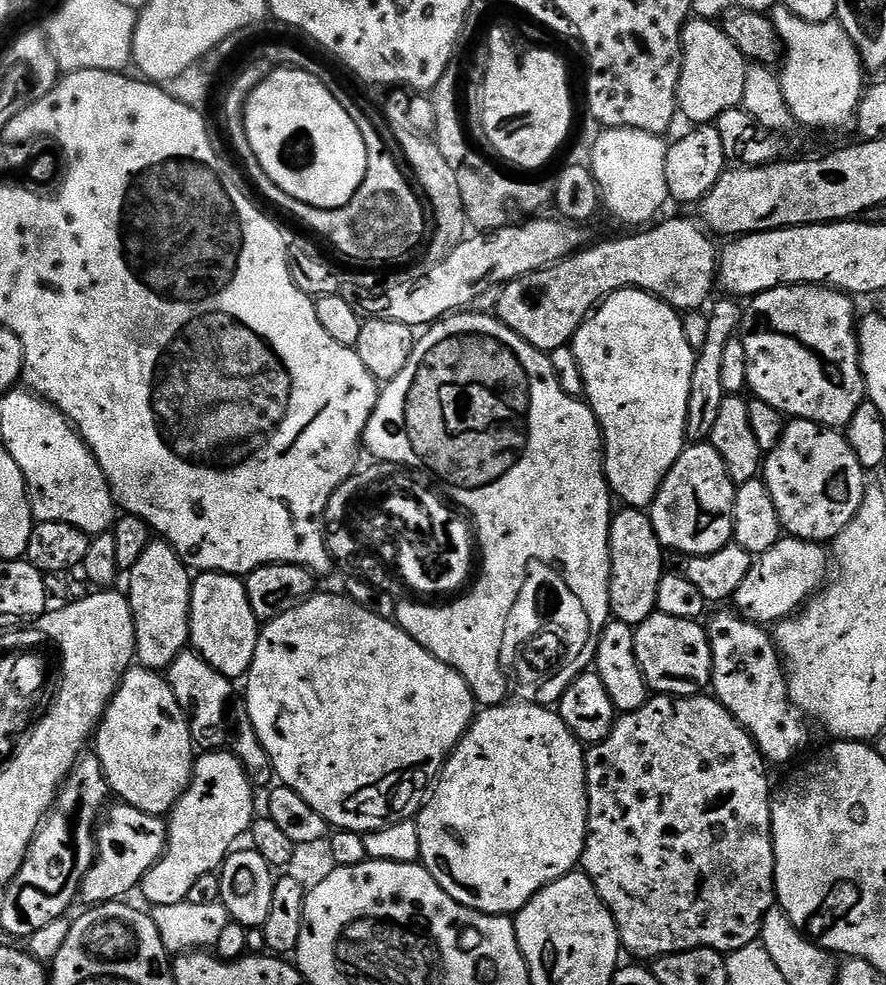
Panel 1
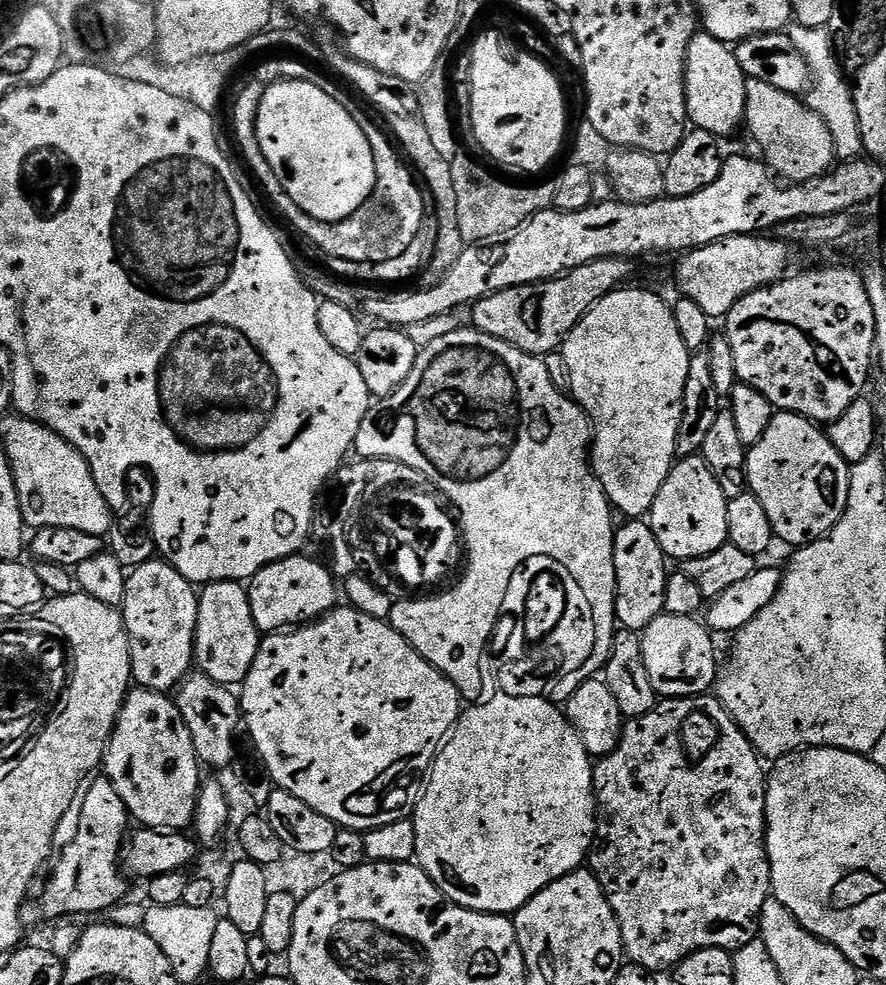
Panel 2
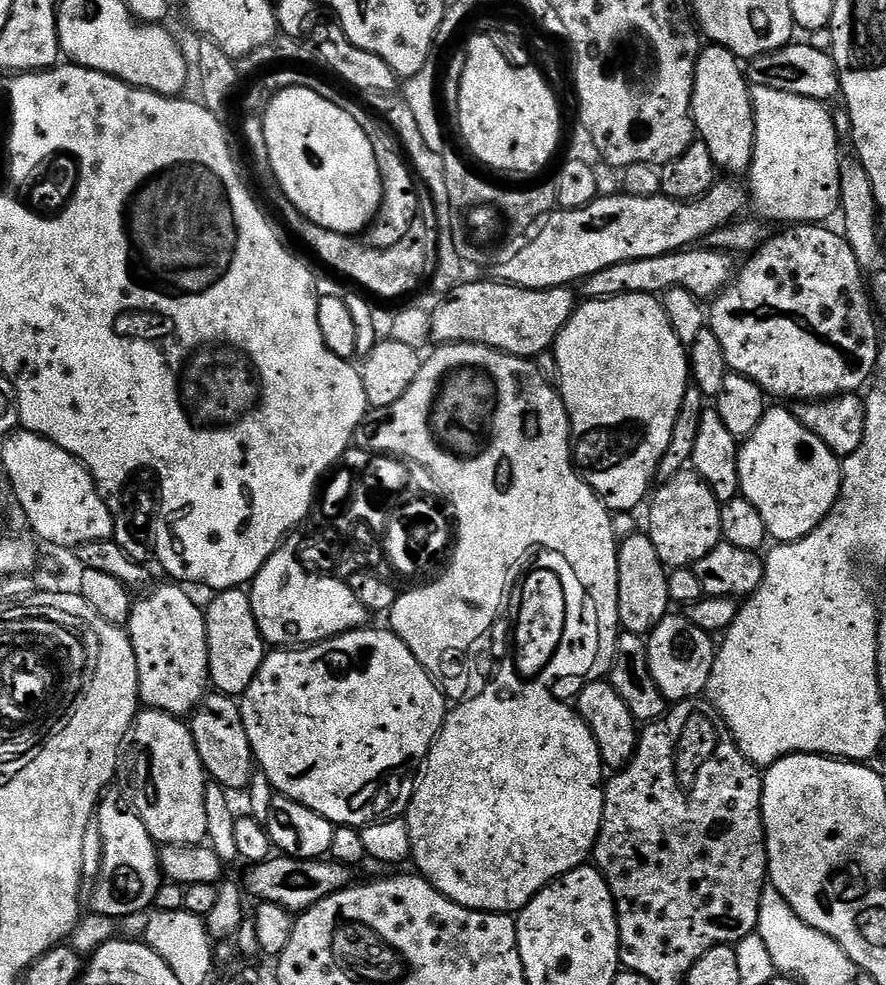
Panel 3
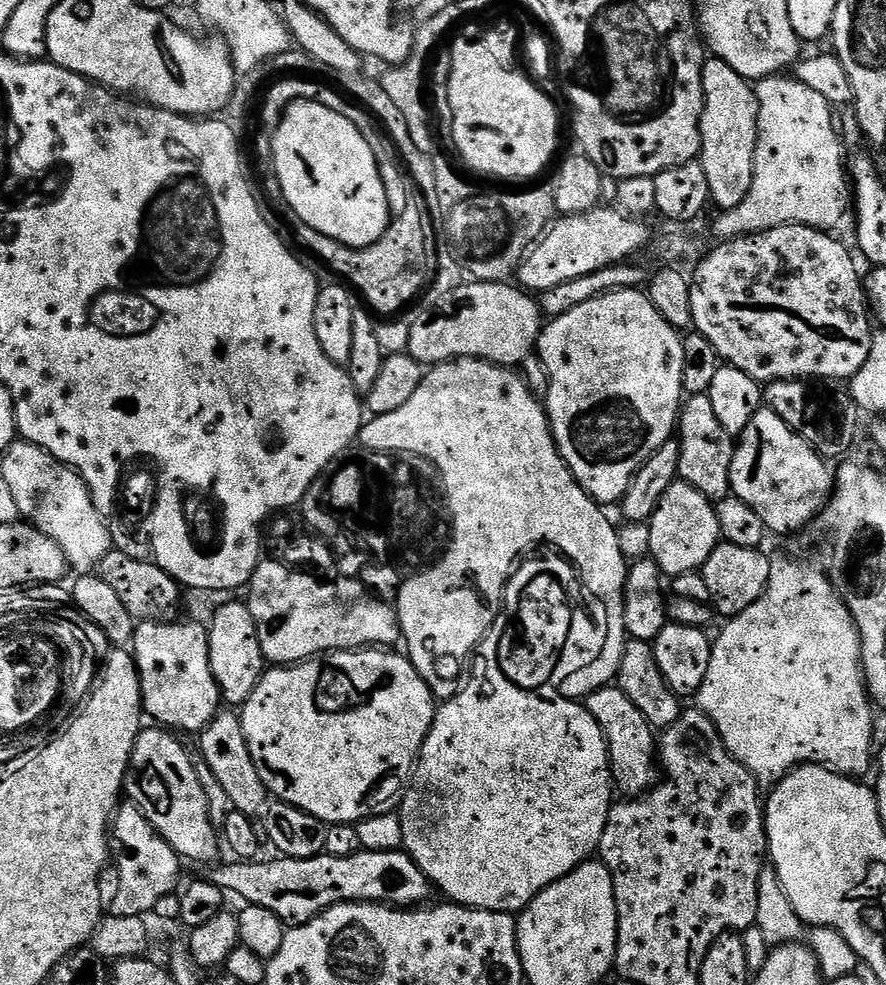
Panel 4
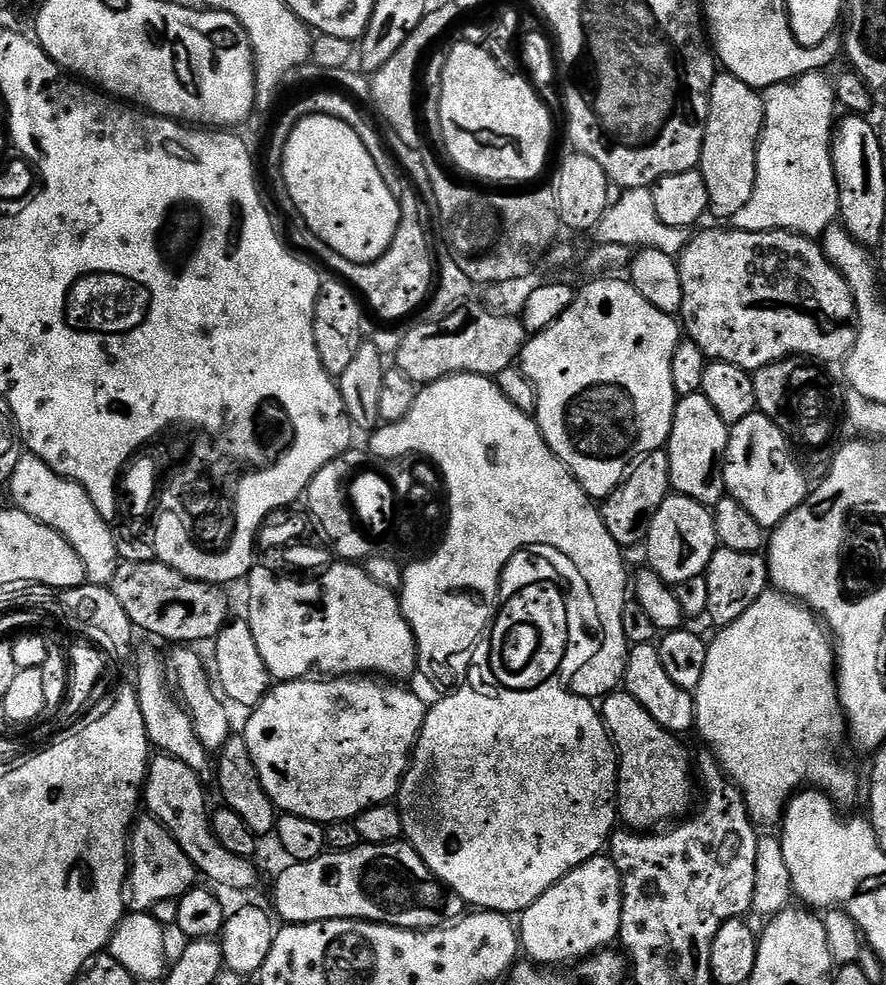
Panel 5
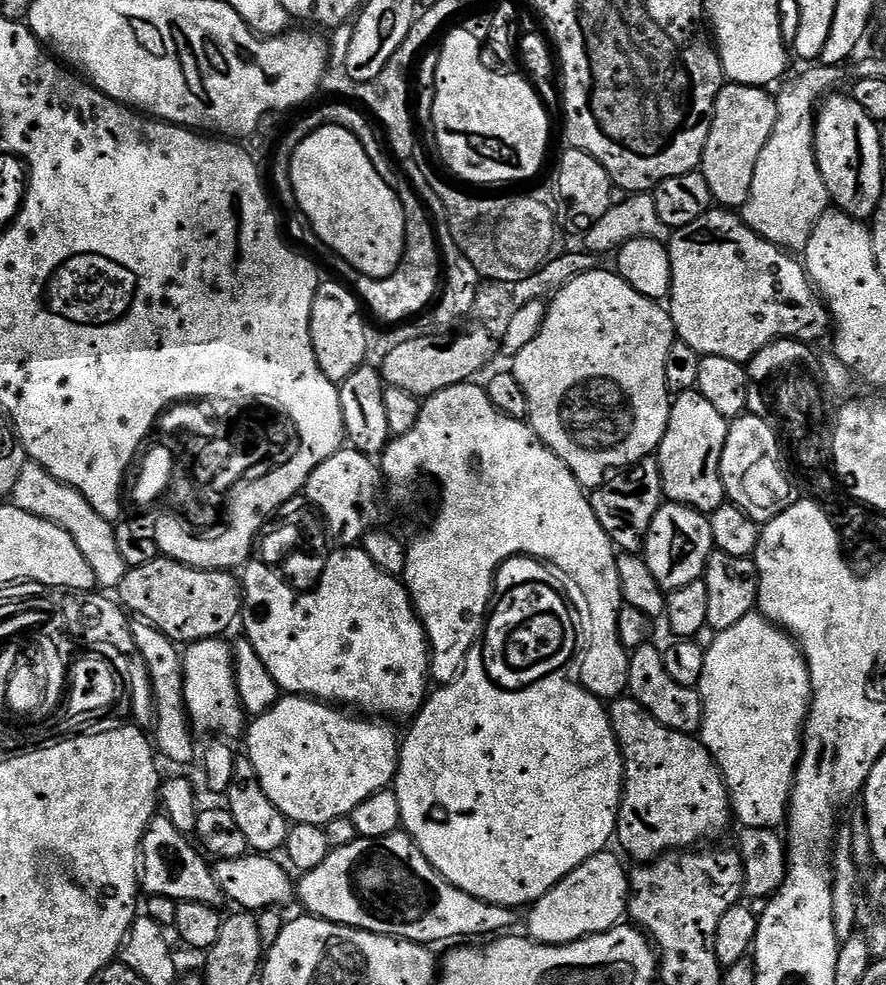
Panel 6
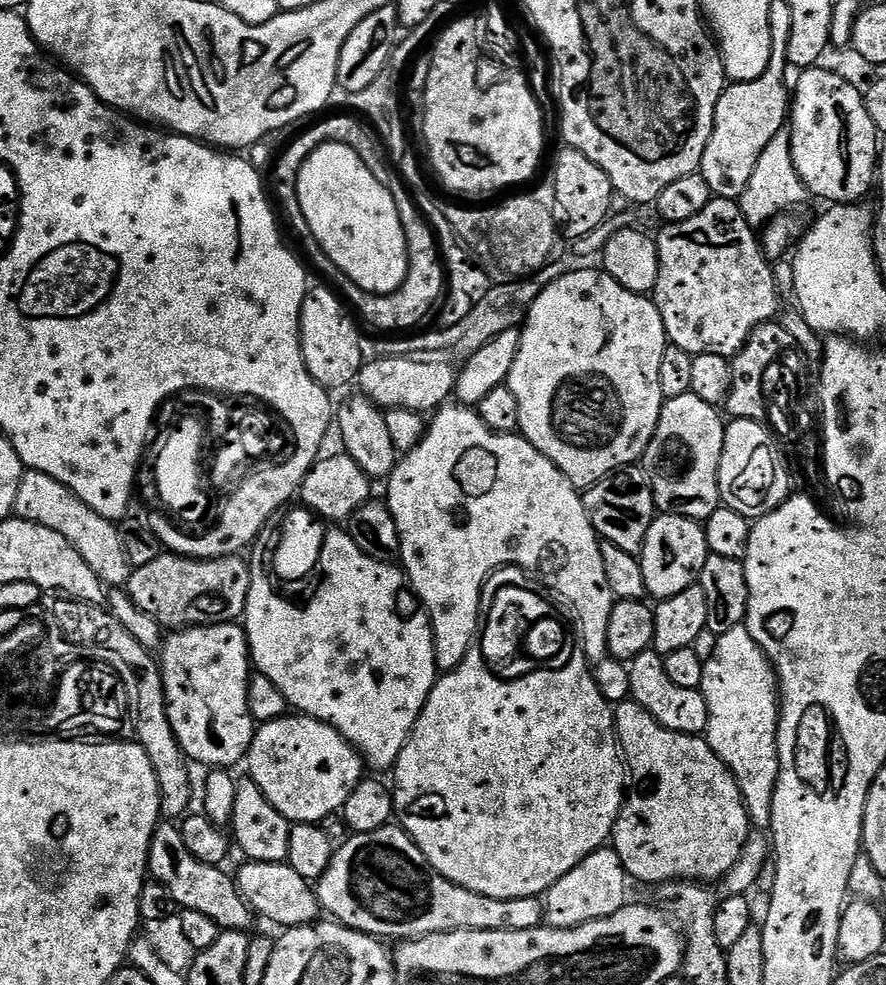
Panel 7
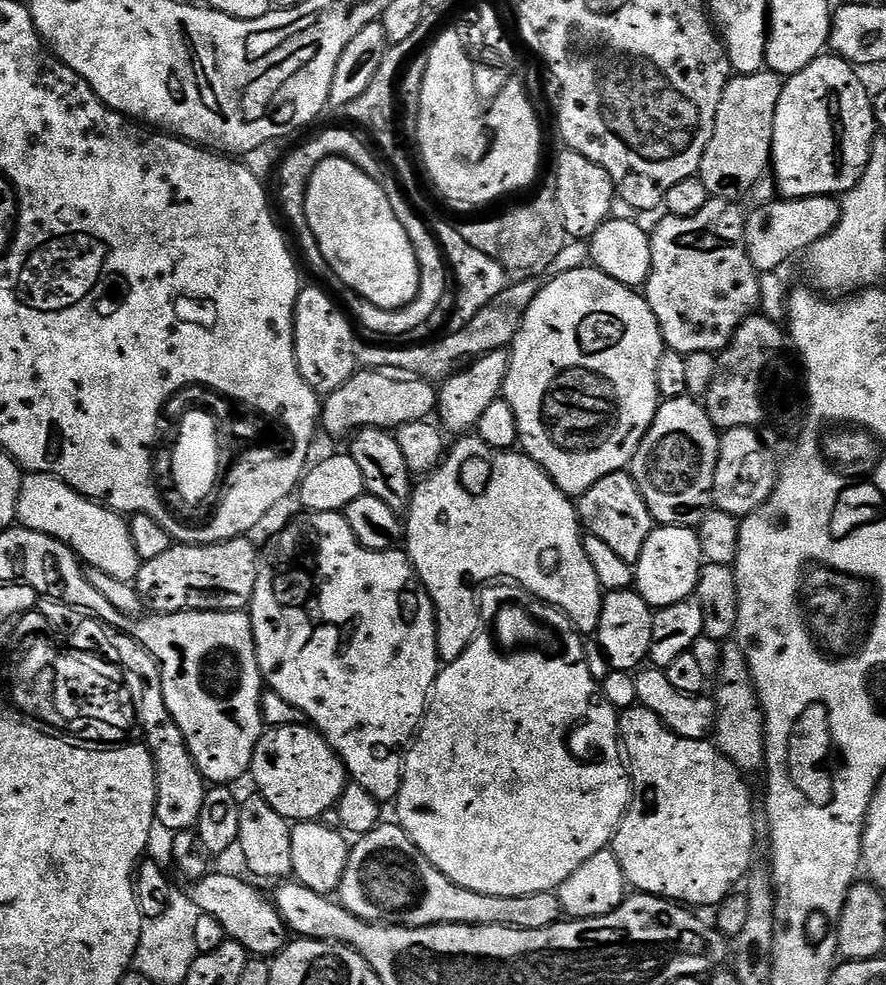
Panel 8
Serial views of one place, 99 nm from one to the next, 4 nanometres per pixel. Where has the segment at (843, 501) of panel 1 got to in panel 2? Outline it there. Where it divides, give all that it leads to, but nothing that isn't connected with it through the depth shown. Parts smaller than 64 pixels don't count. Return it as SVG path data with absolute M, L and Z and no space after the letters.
M777 411L776 417L766 426L766 434L748 448L746 488L762 502L770 518L772 535L777 541L791 546L803 546L822 538L842 518L846 498L850 494L850 465L828 440L828 433L805 416L793 412Z

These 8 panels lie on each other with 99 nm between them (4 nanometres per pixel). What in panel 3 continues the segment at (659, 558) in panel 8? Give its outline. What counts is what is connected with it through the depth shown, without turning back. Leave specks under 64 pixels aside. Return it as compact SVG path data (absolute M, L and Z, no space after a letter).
M691 470L674 474L670 482L655 489L647 505L646 534L654 542L654 550L658 550L658 558L662 558L664 565L669 569L695 565L697 560L710 554L710 550L721 543L720 506L710 486L706 486L704 479Z

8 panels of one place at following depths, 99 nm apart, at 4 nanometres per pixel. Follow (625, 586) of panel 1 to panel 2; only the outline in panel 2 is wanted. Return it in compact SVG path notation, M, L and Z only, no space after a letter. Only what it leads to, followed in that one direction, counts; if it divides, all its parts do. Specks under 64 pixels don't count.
M628 518L624 525L615 529L614 538L614 574L616 575L616 618L620 628L628 628L631 632L643 633L654 618L664 612L664 599L666 598L666 582L670 571L669 561L666 559L662 546L654 534L651 523L640 518Z

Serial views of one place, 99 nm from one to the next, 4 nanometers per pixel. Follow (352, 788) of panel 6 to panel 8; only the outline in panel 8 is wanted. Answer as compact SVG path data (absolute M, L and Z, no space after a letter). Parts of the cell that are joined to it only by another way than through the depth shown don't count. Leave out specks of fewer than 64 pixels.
M284 722L281 728L269 727L256 744L250 776L260 787L257 788L259 795L264 796L272 809L290 822L316 822L322 810L336 807L346 783L344 763L336 757L336 751L315 728L304 722Z

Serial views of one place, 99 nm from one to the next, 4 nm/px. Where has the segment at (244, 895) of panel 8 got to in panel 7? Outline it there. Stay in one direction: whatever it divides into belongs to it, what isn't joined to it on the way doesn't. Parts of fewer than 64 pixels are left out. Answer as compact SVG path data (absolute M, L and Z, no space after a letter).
M161 822L156 825L156 833L148 847L148 872L151 879L157 880L166 890L170 890L174 902L186 912L206 914L221 930L243 932L249 926L250 909L242 894L236 888L236 881L224 873L223 867L214 864L203 864L186 850L182 842L179 827L172 822Z

